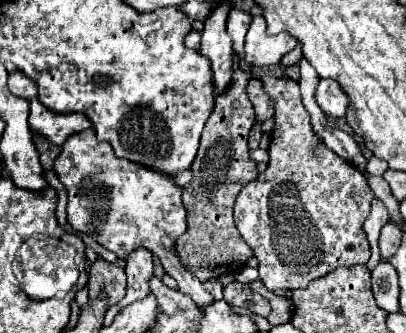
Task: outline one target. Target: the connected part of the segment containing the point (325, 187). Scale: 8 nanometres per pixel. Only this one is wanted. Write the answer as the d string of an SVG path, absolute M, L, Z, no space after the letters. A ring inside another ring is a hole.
M265 75L263 83L265 91L275 99L275 129L267 149L269 163L255 181L241 189L235 203L235 225L243 241L249 243L253 255L259 259L259 277L267 289L303 289L313 279L319 279L337 267L351 267L369 261L371 253L363 223L369 217L375 193L371 191L365 175L331 151L315 133L309 111L301 101L297 81L291 81L289 77Z

